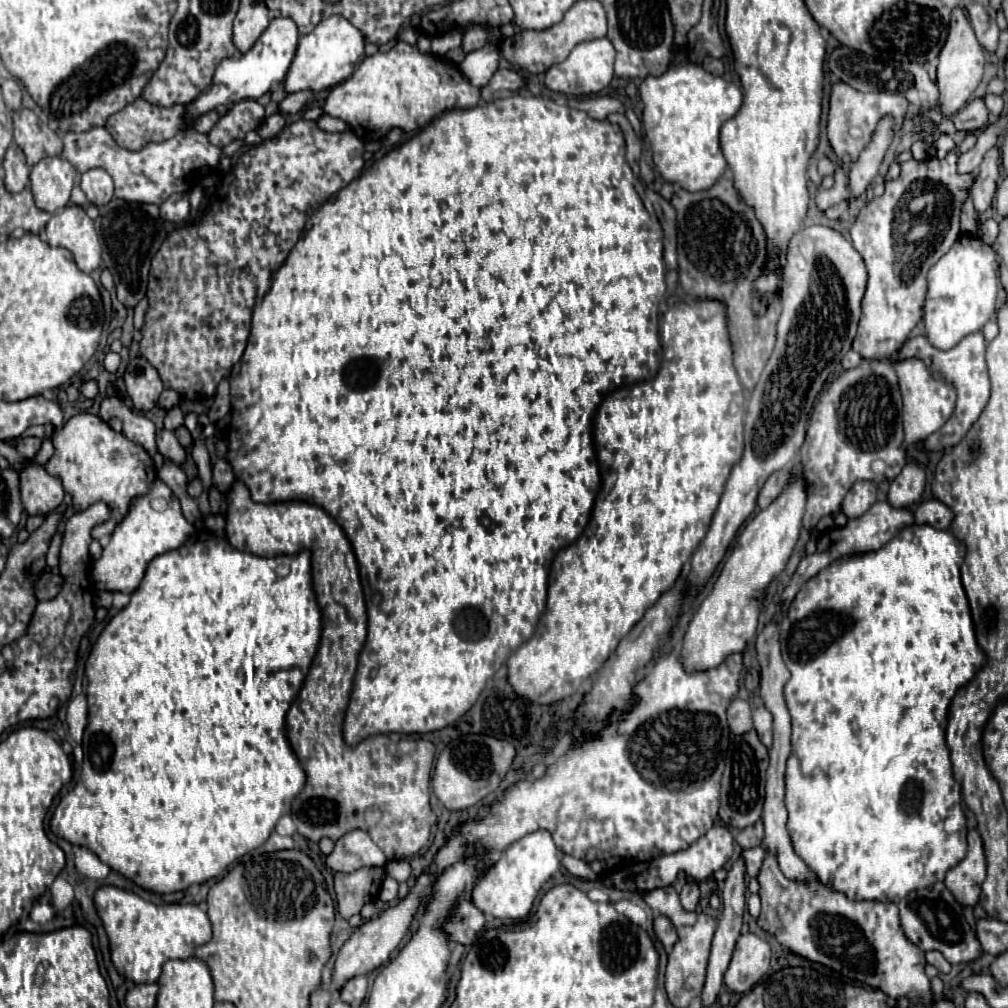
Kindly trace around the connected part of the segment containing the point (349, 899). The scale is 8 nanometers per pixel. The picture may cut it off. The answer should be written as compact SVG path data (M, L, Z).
M360 868L356 872L334 874L338 910L344 918L360 912L360 908L378 898L384 880L384 868Z

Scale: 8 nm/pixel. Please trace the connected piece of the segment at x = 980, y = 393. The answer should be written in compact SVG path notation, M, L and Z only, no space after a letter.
M974 332L970 336L966 336L964 340L960 340L954 348L950 350L938 350L934 348L928 338L924 334L908 340L902 350L900 350L900 358L908 358L908 356L922 356L922 358L930 358L934 370L938 374L942 374L948 382L952 382L956 388L958 388L958 404L956 404L956 410L952 414L952 418L938 430L934 432L926 442L926 450L930 452L936 452L936 450L942 450L942 448L950 448L950 446L956 446L964 434L970 430L970 426L978 420L980 412L984 410L988 398L990 398L990 382L988 382L988 368L986 368L986 362L984 362L984 352L986 352L986 344L984 344L984 336L982 332Z

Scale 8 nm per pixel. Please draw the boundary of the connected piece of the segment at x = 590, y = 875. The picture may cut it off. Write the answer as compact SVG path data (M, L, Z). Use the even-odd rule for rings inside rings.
M565 854L561 860L561 864L573 876L594 882L599 881L599 874L593 872L590 866L582 860Z

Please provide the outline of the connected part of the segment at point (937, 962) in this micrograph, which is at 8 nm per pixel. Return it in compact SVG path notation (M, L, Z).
M938 950L926 952L926 962L932 964L932 966L936 966L940 972L950 972L950 964L946 962L946 958Z

